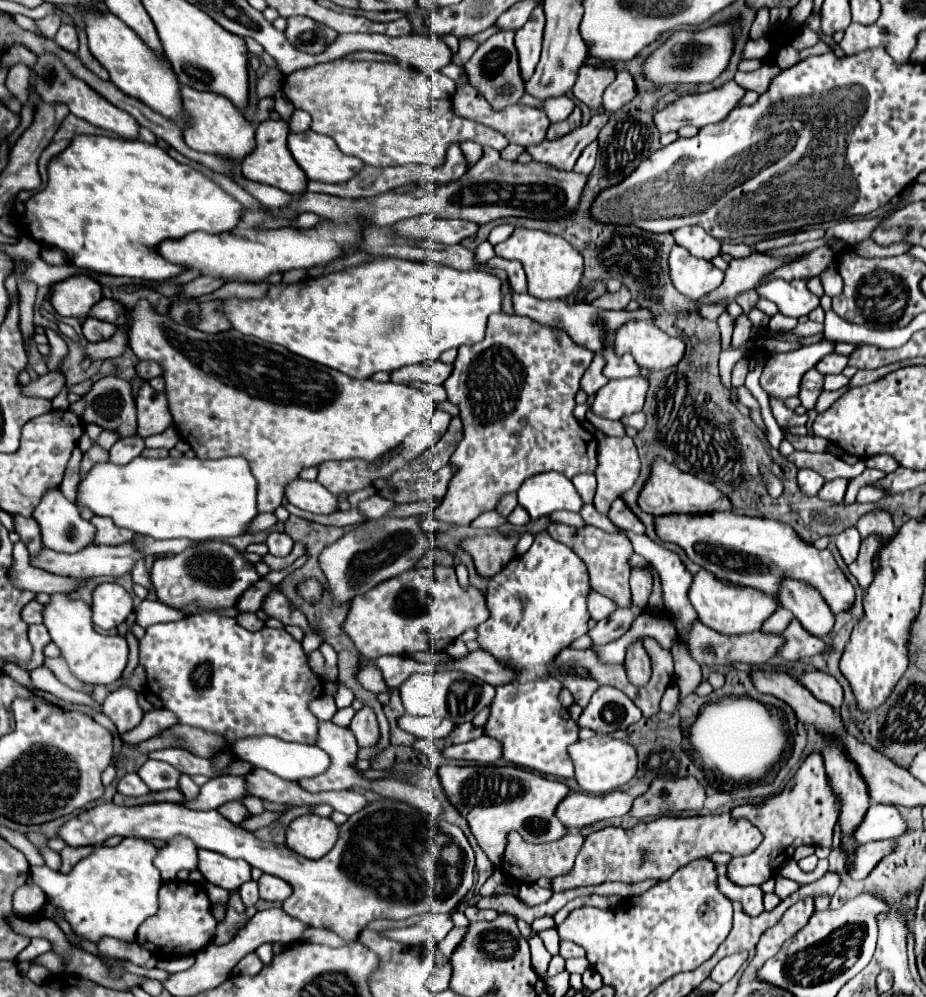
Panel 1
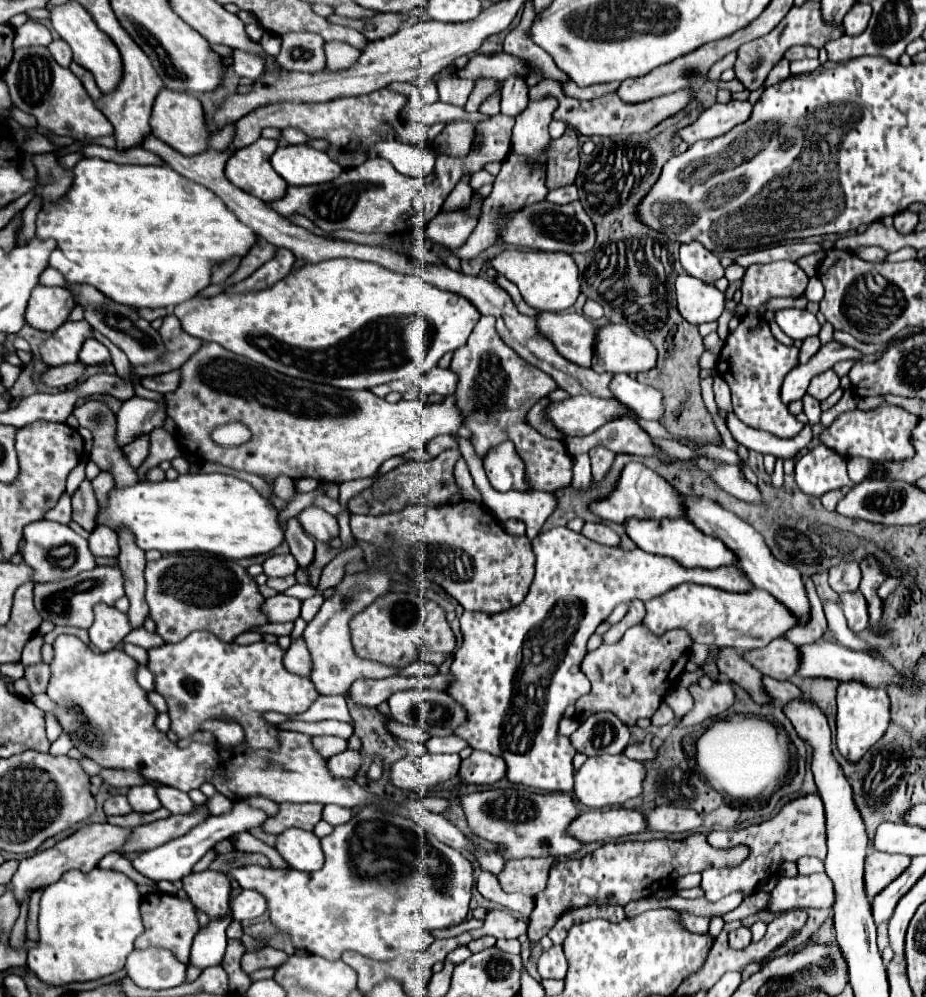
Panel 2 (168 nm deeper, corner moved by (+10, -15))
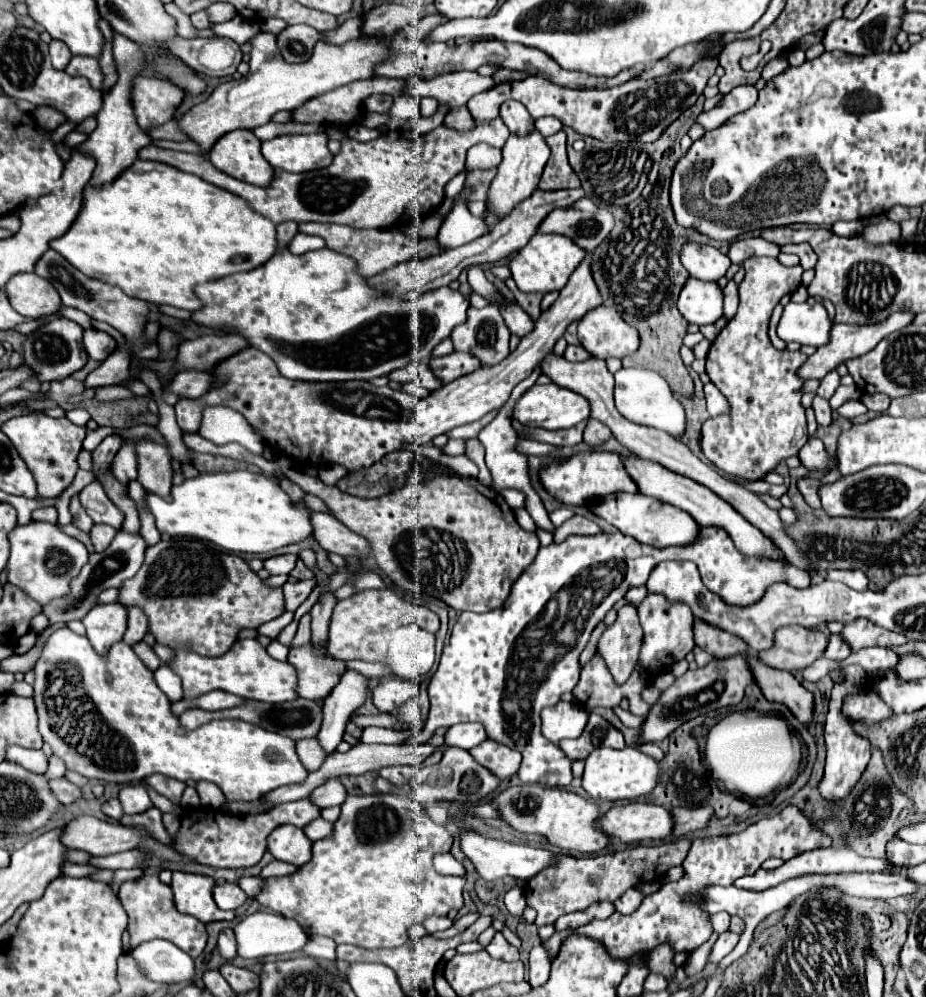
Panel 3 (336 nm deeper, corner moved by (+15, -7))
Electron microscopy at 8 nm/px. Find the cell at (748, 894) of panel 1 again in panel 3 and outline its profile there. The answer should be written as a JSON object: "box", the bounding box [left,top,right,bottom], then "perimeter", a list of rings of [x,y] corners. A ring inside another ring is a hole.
{"box":[709,931,739,963],"perimeter":[[[731,931],[723,933],[723,935],[715,941],[715,945],[713,945],[711,953],[709,953],[709,963],[719,963],[725,955],[729,955],[729,953],[735,949],[737,941],[739,941],[739,935],[737,935],[737,933],[731,933]]]}

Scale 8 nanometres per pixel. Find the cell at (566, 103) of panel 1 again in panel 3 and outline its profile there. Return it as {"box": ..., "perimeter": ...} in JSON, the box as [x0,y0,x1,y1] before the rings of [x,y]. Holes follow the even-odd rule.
{"box":[535,117,563,137],"perimeter":[[[541,117],[541,119],[537,119],[537,121],[535,121],[535,127],[537,127],[537,131],[539,131],[543,137],[553,135],[553,133],[559,133],[559,131],[563,129],[561,121],[559,121],[559,119],[553,119],[553,117]]]}

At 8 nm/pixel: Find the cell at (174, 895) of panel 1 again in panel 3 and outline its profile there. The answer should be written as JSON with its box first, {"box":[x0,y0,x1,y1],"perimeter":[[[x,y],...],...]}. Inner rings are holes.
{"box":[119,873,207,957],"perimeter":[[[143,873],[141,877],[137,877],[133,881],[121,883],[119,899],[121,899],[123,909],[129,915],[131,941],[129,941],[129,949],[127,951],[131,951],[137,945],[141,945],[145,941],[151,941],[151,939],[165,939],[165,941],[171,941],[173,945],[177,945],[187,955],[199,957],[203,953],[205,943],[207,943],[205,925],[201,925],[199,919],[193,919],[191,915],[183,915],[183,913],[179,913],[175,909],[171,887],[163,885],[157,875]]]}

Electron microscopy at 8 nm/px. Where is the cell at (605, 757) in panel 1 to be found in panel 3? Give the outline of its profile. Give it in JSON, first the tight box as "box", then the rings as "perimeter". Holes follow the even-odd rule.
{"box":[583,747,659,801],"perimeter":[[[625,747],[621,751],[613,749],[597,749],[585,759],[585,773],[583,773],[583,789],[595,799],[603,801],[633,801],[637,797],[643,797],[651,793],[657,785],[659,777],[659,763],[641,753],[639,747]]]}

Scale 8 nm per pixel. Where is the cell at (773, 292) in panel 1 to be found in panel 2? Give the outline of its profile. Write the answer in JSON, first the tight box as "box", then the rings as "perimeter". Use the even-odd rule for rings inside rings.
{"box":[776,309,820,339],"perimeter":[[[780,309],[776,311],[776,323],[792,339],[806,339],[808,335],[820,333],[820,323],[816,315],[802,309]]]}

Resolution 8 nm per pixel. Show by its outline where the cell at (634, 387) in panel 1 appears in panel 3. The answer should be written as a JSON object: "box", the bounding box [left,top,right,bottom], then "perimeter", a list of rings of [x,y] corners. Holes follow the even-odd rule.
{"box":[511,383,589,431],"perimeter":[[[555,383],[533,385],[531,389],[527,389],[521,395],[521,399],[517,399],[511,413],[511,419],[519,421],[523,427],[539,427],[539,429],[549,429],[549,431],[569,429],[587,417],[589,417],[589,403],[585,403],[585,399],[581,399],[577,393],[557,387]]]}

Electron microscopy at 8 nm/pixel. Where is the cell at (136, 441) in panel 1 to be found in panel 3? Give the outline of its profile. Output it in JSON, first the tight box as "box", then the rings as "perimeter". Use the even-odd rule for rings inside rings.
{"box":[79,481,123,529],"perimeter":[[[99,481],[89,483],[81,493],[79,493],[79,501],[85,507],[87,515],[93,519],[93,523],[105,523],[111,525],[113,529],[121,529],[123,525],[123,511],[119,511],[115,507],[115,503],[107,497],[103,485]]]}

